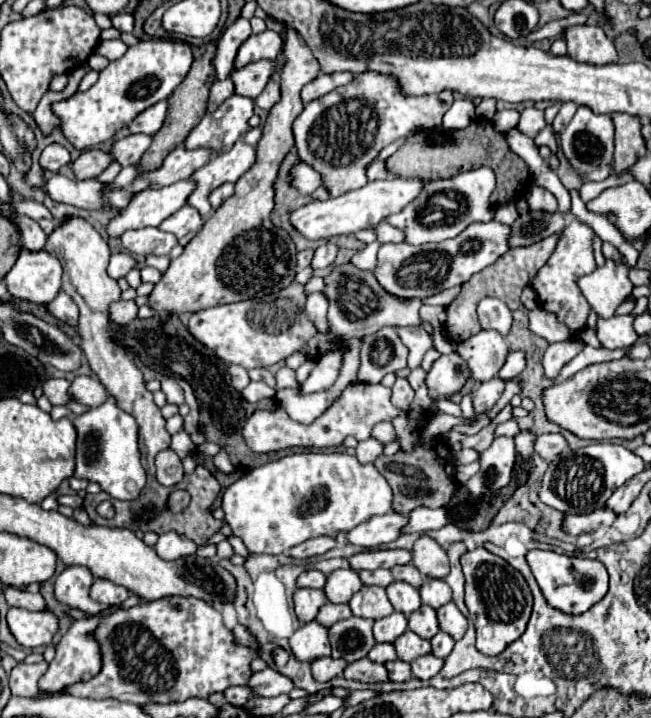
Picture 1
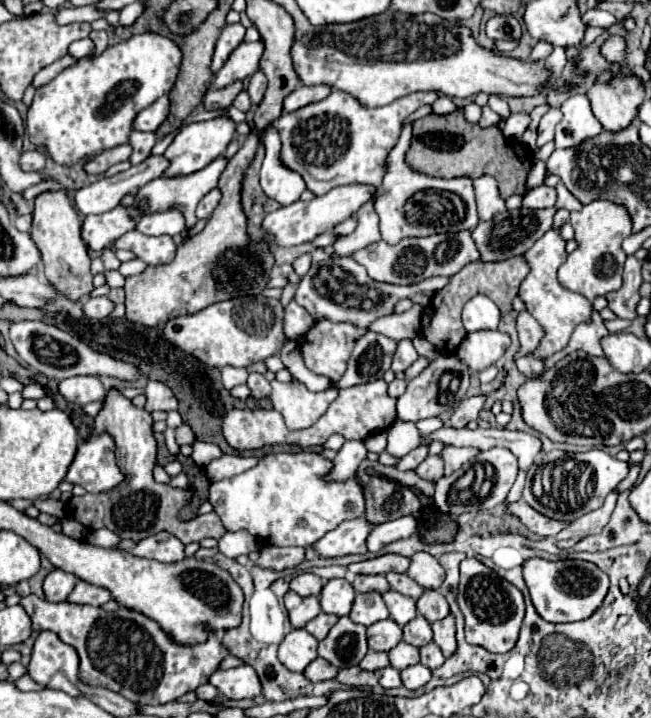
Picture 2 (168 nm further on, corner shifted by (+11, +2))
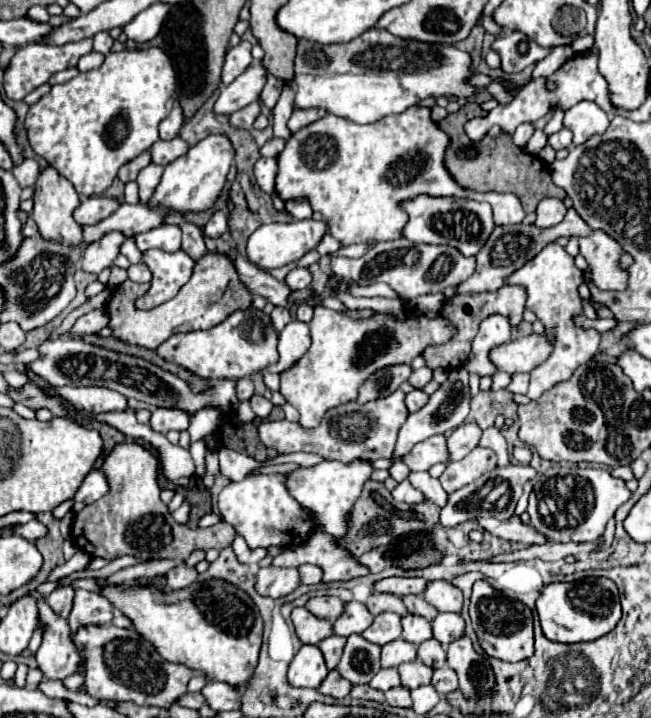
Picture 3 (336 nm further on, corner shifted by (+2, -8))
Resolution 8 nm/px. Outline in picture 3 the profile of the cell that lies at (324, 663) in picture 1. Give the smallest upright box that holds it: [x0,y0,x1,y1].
[318,670,352,698]

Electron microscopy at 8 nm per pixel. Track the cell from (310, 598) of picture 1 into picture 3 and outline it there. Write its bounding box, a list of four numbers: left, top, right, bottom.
[292,608,332,644]

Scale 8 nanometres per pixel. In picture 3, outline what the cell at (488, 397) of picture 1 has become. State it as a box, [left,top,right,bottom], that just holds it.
[448,422,482,460]

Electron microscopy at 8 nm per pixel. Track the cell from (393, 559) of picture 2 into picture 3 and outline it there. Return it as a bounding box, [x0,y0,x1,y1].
[374,576,426,596]

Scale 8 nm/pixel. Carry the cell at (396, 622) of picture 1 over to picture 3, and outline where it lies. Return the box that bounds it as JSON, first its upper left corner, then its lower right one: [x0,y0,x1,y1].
[382,638,416,668]

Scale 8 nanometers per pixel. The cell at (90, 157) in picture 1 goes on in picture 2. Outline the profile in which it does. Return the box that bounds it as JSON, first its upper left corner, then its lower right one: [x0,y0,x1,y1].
[85,144,131,174]

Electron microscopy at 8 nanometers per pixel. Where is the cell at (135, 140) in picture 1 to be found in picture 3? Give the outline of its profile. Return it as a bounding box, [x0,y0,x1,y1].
[150,136,188,166]

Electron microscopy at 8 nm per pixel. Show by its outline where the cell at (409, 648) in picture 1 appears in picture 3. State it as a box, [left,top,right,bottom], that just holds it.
[398,662,432,688]

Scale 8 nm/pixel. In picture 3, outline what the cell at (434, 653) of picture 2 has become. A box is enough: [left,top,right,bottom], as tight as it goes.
[432,666,458,694]

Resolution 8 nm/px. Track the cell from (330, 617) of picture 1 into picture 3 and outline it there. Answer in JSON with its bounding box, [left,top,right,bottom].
[318,634,346,670]

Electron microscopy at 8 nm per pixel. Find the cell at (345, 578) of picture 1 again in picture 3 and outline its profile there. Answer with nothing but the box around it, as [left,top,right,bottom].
[334,600,374,636]

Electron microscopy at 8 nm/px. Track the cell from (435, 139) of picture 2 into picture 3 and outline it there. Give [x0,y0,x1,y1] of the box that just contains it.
[438,102,566,212]

